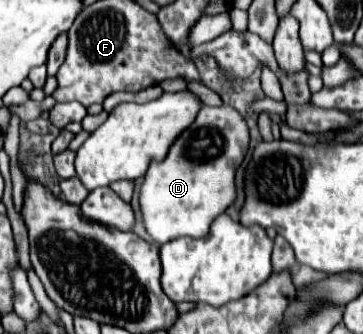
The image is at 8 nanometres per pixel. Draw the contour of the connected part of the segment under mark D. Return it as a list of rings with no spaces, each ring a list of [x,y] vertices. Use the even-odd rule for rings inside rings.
[[[203,105],[197,119],[173,141],[163,161],[153,161],[139,191],[143,225],[157,245],[177,237],[205,237],[215,217],[235,201],[235,171],[249,149],[247,123],[229,105]]]

